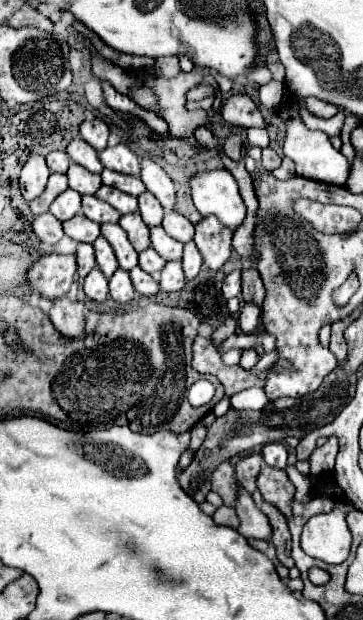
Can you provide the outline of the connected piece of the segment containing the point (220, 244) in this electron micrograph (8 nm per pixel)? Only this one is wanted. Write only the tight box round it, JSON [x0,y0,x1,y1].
[195,216,233,270]

